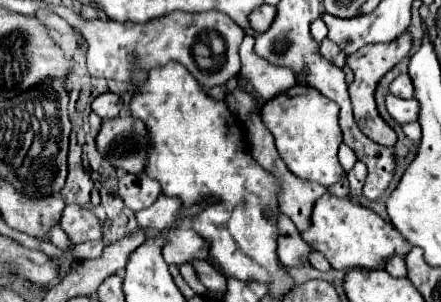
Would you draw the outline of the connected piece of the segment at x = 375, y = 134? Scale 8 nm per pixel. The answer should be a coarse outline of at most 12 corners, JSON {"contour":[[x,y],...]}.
{"contour":[[410,34],[350,55],[350,101],[360,131],[392,147],[396,133],[378,115],[378,81],[410,51]]}

